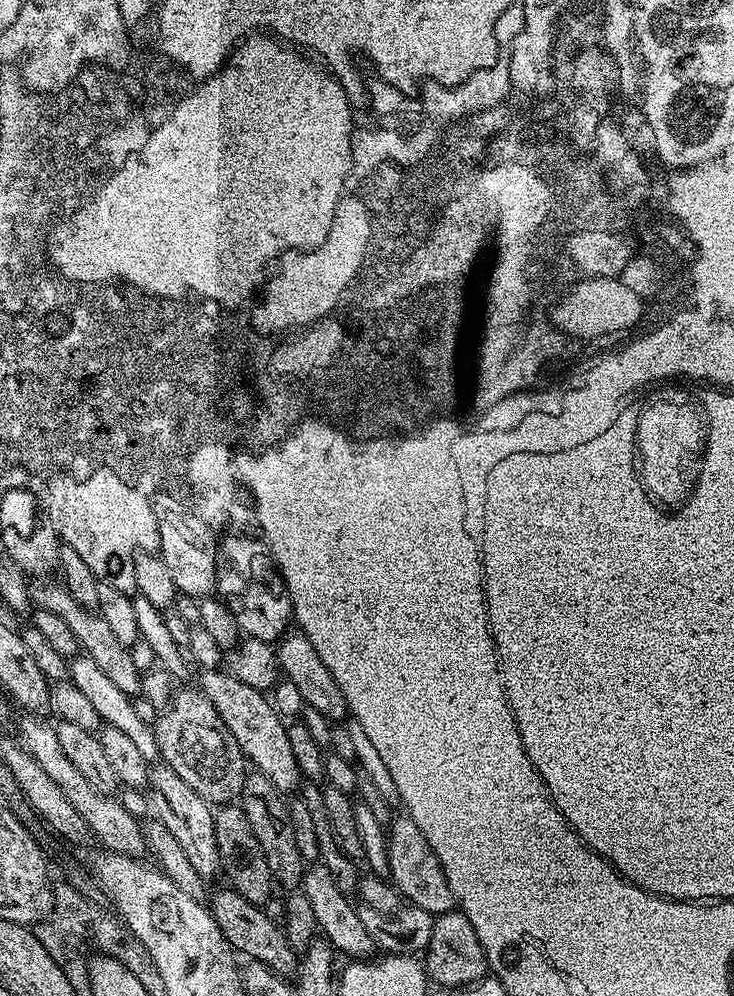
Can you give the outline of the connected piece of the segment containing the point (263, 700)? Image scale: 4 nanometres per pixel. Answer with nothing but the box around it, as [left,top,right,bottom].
[199,669,302,794]

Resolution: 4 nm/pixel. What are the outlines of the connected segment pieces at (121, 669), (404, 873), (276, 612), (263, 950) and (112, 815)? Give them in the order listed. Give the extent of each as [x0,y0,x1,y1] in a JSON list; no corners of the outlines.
[[31,578,144,698],[387,814,456,917],[216,560,292,644],[208,888,297,976],[19,716,146,858]]

